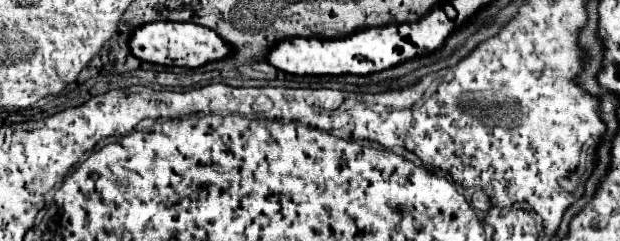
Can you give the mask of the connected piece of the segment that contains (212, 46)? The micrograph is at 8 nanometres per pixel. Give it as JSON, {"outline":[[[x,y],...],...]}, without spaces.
{"outline":[[[157,21],[137,27],[133,31],[129,47],[133,55],[141,61],[157,65],[179,65],[179,67],[201,67],[233,53],[233,45],[229,45],[213,29],[195,23],[173,23],[173,21]]]}

